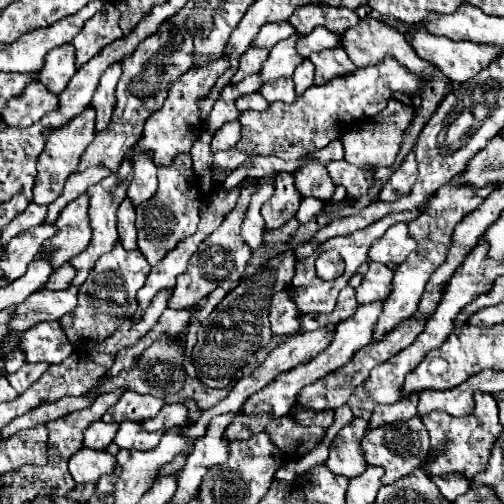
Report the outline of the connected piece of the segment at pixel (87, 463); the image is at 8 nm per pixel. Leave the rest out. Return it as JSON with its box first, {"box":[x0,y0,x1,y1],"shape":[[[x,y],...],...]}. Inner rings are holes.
{"box":[70,448,116,484],"shape":[[[82,448],[70,458],[70,474],[76,484],[96,484],[100,476],[112,474],[116,466],[116,458],[108,452]]]}

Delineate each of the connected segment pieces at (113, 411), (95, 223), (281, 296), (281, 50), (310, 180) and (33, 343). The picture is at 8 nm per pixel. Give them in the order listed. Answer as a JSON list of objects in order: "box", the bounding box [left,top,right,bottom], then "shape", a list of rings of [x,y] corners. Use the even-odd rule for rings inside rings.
[{"box":[104,390,164,422],"shape":[[[132,390],[124,392],[120,396],[120,400],[116,402],[116,406],[112,406],[108,410],[108,414],[104,414],[104,422],[124,422],[124,420],[134,420],[134,422],[144,422],[148,418],[154,418],[160,408],[164,406],[164,400],[160,398],[152,398],[152,396],[140,396]]]},{"box":[70,174,132,286],"shape":[[[112,174],[112,176],[108,176],[108,178],[104,178],[104,182],[100,182],[100,184],[96,184],[96,186],[92,186],[92,190],[88,190],[88,196],[92,198],[92,206],[90,206],[90,222],[92,222],[92,232],[94,232],[94,236],[92,236],[92,242],[88,244],[88,248],[84,250],[84,254],[78,254],[76,258],[72,258],[72,266],[76,268],[76,276],[74,276],[74,280],[70,282],[70,286],[80,286],[86,278],[88,278],[88,274],[90,274],[90,270],[94,270],[94,266],[96,266],[96,260],[102,256],[102,254],[106,254],[106,252],[110,252],[114,246],[116,246],[116,242],[118,242],[118,230],[116,230],[116,210],[118,210],[118,206],[120,202],[126,198],[126,191],[128,185],[132,181],[132,174],[130,174],[121,184],[116,187],[115,191],[112,191],[112,186],[116,184],[116,176]]]},{"box":[268,290,300,336],"shape":[[[286,290],[276,292],[272,296],[268,318],[270,318],[272,334],[276,334],[276,336],[288,336],[288,334],[294,334],[300,330],[300,322],[298,322],[300,310],[298,310],[292,294]]]},{"box":[260,34,304,82],"shape":[[[294,34],[282,42],[278,42],[272,50],[268,60],[264,62],[260,76],[264,78],[264,82],[268,80],[276,80],[282,76],[292,76],[294,68],[304,60],[298,52],[296,52],[296,42],[298,42],[300,34]]]},{"box":[294,160,336,200],"shape":[[[306,160],[306,164],[294,174],[294,186],[302,198],[314,196],[320,200],[330,200],[336,188],[328,176],[328,170],[314,160]]]},{"box":[20,322,72,364],"shape":[[[44,322],[34,326],[32,330],[26,330],[20,340],[20,348],[26,354],[26,362],[30,364],[58,364],[68,358],[68,354],[72,354],[72,344],[68,344],[68,338],[64,338],[58,322]]]}]

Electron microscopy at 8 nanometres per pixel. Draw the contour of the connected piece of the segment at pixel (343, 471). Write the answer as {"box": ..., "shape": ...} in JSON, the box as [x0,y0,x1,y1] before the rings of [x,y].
{"box":[324,418,368,478],"shape":[[[354,418],[348,426],[344,426],[338,436],[330,444],[330,456],[324,462],[334,474],[344,478],[356,478],[366,470],[364,454],[360,454],[360,438],[364,436],[368,422]]]}

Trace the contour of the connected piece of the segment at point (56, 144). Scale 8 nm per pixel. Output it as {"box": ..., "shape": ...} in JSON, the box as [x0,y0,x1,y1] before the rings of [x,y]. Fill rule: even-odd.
{"box":[32,108,96,204],"shape":[[[88,108],[84,110],[84,114],[80,114],[80,118],[74,118],[72,122],[68,122],[68,126],[62,126],[60,130],[48,130],[46,146],[38,158],[38,176],[32,188],[36,204],[50,204],[60,196],[66,178],[76,170],[80,156],[84,154],[84,150],[94,138],[94,116],[96,116],[94,110]]]}

